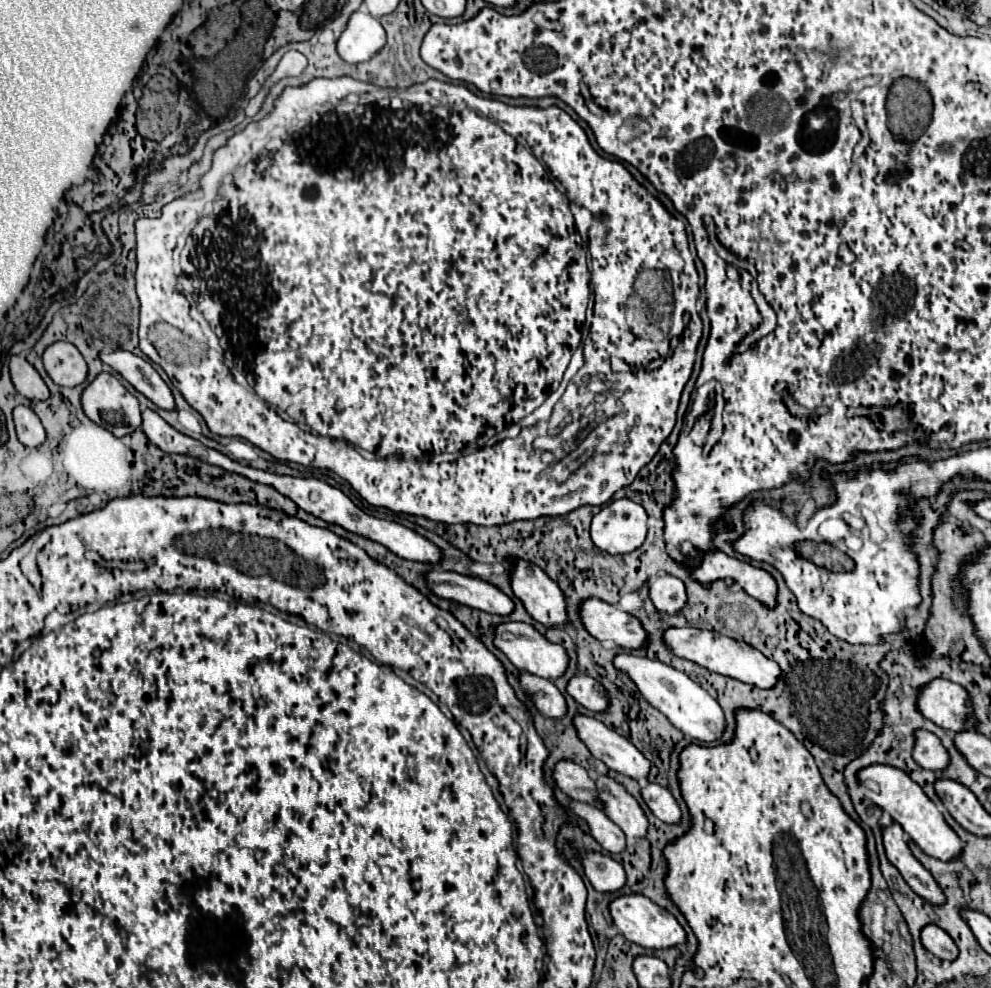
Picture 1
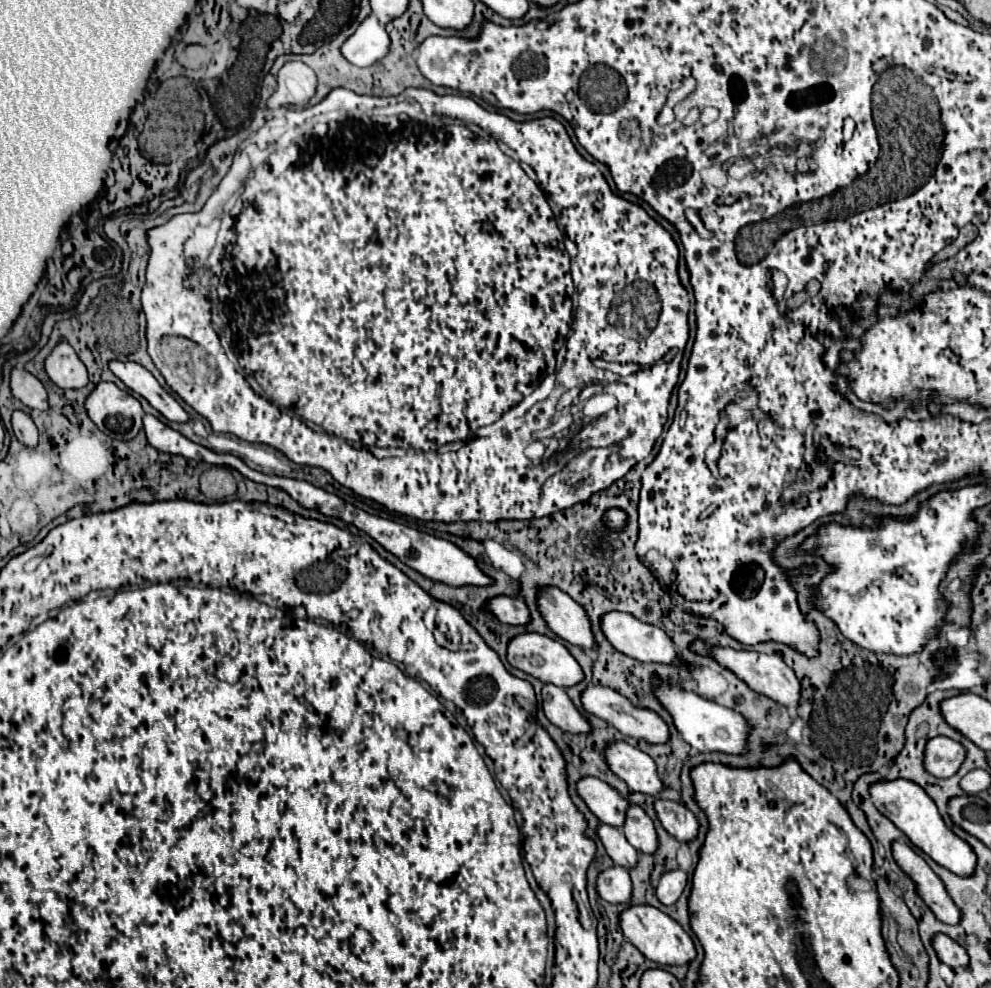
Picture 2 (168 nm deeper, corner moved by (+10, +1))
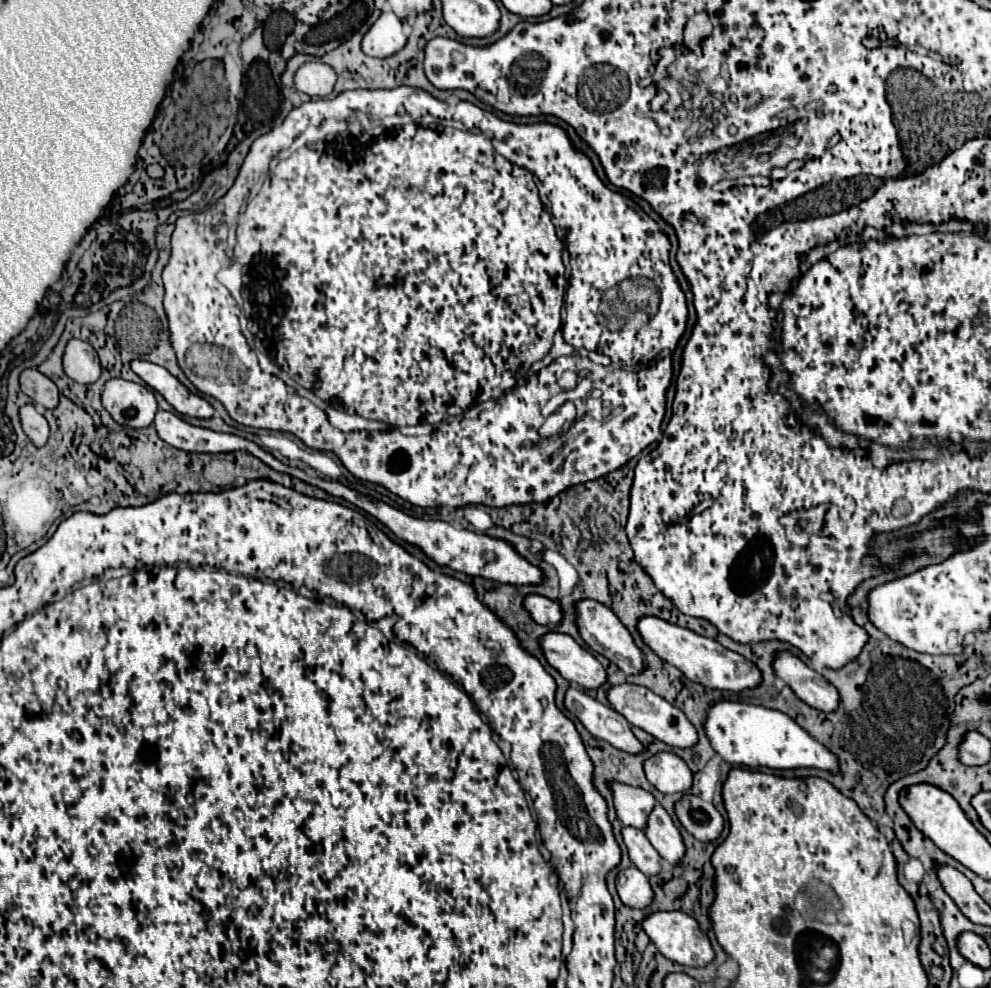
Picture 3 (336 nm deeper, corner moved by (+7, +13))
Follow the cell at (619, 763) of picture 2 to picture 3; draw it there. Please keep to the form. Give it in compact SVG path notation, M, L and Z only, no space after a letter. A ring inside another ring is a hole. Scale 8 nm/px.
M658 753L644 765L648 781L662 793L686 793L692 787L690 767L674 753Z

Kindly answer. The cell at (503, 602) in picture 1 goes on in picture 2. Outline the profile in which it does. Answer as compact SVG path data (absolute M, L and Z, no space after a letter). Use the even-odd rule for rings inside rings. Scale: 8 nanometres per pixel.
M509 595L491 597L483 609L487 609L487 613L491 613L501 623L525 625L529 621L529 609L517 597L509 597Z

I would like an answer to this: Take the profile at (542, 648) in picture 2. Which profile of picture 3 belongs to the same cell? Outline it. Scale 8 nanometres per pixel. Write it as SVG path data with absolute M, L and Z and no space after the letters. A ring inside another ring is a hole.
M546 633L542 647L548 663L560 671L560 675L584 689L598 689L608 681L606 669L598 659L582 649L570 635Z

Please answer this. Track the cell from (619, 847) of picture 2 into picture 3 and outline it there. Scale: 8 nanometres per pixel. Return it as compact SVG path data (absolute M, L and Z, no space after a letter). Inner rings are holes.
M624 827L624 829L622 829L622 837L624 837L624 843L626 843L626 847L628 847L628 853L630 853L632 863L634 863L646 877L658 875L658 873L662 871L662 857L660 857L658 851L650 845L648 837L646 837L640 829Z

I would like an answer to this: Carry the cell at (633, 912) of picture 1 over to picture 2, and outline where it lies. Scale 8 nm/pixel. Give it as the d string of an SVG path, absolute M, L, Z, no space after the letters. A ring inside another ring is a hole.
M633 905L621 911L619 927L629 943L633 943L647 959L659 965L685 965L695 957L695 945L681 925L651 905Z

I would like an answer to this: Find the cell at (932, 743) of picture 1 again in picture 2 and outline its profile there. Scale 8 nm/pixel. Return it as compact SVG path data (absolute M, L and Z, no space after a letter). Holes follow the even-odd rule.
M933 737L925 743L923 767L933 777L951 777L957 773L965 757L965 749L949 737Z

